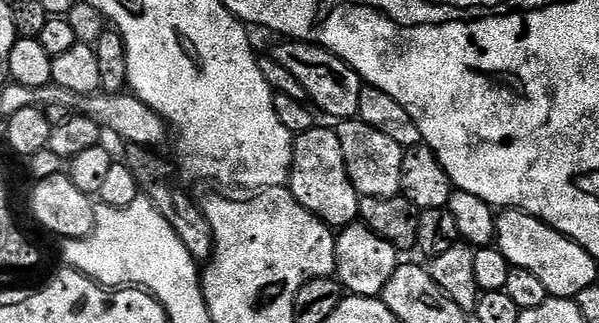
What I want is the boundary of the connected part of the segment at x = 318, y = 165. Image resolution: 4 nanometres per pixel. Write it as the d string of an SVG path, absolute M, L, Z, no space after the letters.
M315 126L309 128L307 132L297 133L294 142L294 164L290 167L288 187L293 196L312 215L319 216L325 224L330 225L331 229L341 230L359 219L358 202L360 197L348 178L348 170L344 162L344 150L340 150L340 138L333 127L321 128L321 126Z

